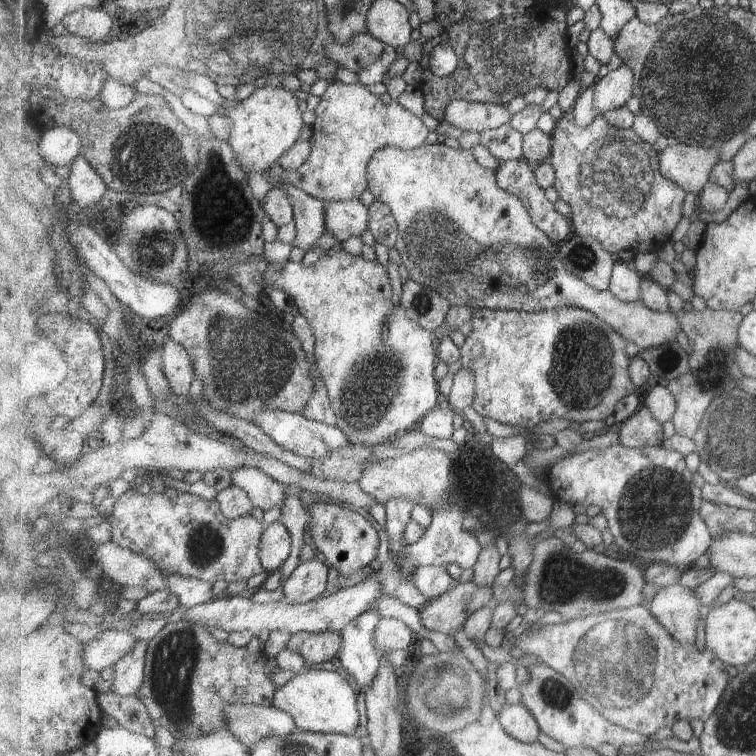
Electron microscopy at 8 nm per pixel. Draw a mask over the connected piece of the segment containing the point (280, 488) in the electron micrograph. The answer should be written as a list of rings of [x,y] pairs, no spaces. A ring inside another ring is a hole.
[[[243,467],[231,474],[231,484],[245,489],[255,507],[262,511],[269,508],[280,508],[287,498],[287,485],[277,482],[265,474],[264,470],[253,467]]]

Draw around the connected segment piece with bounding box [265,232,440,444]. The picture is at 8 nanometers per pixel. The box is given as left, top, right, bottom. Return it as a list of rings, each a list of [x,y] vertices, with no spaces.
[[[325,232],[319,242],[313,246],[319,247],[324,251],[324,254],[311,266],[303,266],[300,262],[286,262],[285,268],[275,268],[275,266],[269,265],[269,270],[265,272],[265,284],[269,287],[271,284],[275,288],[281,288],[291,303],[293,311],[299,312],[299,314],[305,316],[311,323],[311,328],[315,333],[316,338],[316,358],[317,358],[317,370],[323,376],[323,380],[327,385],[327,392],[333,407],[333,410],[337,413],[338,424],[337,427],[341,428],[343,432],[348,436],[350,442],[357,442],[361,444],[383,444],[387,441],[391,441],[395,436],[404,433],[421,422],[421,420],[431,411],[433,411],[439,404],[439,392],[440,385],[435,378],[435,368],[437,368],[437,350],[433,346],[433,340],[431,340],[431,334],[427,332],[417,320],[409,318],[405,307],[399,304],[393,304],[391,296],[393,296],[393,286],[391,286],[391,278],[389,278],[389,272],[387,267],[380,264],[375,258],[371,260],[365,260],[362,256],[357,254],[349,254],[349,251],[339,243],[339,240],[333,237],[332,234]]]

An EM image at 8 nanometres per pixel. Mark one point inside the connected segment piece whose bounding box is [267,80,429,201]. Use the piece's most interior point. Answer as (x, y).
(351, 124)

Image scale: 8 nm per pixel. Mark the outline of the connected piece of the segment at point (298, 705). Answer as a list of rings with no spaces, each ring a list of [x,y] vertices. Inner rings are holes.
[[[303,669],[279,687],[273,705],[291,714],[301,731],[353,735],[359,728],[361,714],[357,706],[357,692],[351,686],[350,680],[336,671]]]

